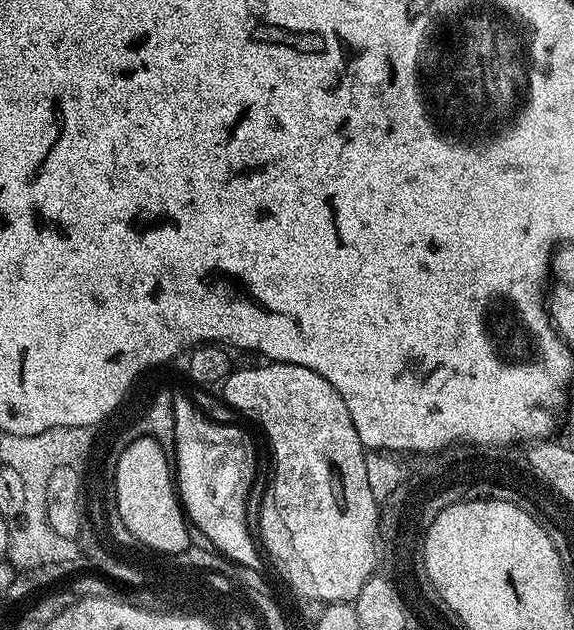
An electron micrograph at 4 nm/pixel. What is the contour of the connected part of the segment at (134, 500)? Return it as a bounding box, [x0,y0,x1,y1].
[116,437,190,555]

